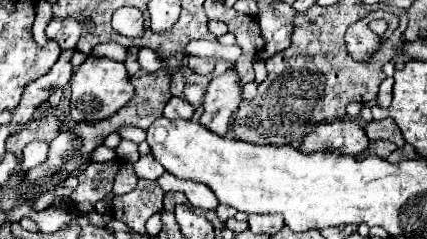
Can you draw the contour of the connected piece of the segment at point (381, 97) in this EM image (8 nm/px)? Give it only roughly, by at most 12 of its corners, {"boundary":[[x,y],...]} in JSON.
{"boundary":[[386,78],[379,86],[377,105],[388,108],[394,80]]}

